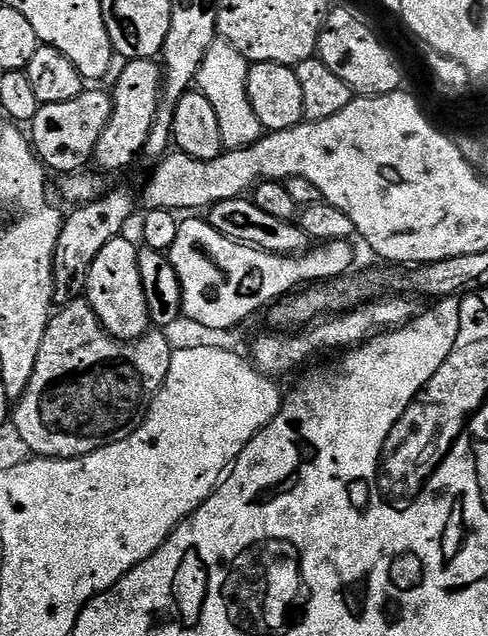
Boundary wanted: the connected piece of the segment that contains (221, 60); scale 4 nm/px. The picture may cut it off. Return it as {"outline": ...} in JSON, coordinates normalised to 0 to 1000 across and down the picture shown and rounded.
{"outline":[[[451,61],[424,74],[424,86],[416,104],[416,143],[424,156],[432,156],[432,168],[441,168],[441,181],[449,181],[449,206],[457,206],[461,234],[490,234],[496,228],[514,228],[539,212],[539,204],[506,149],[506,118],[512,96],[473,68]]]}

